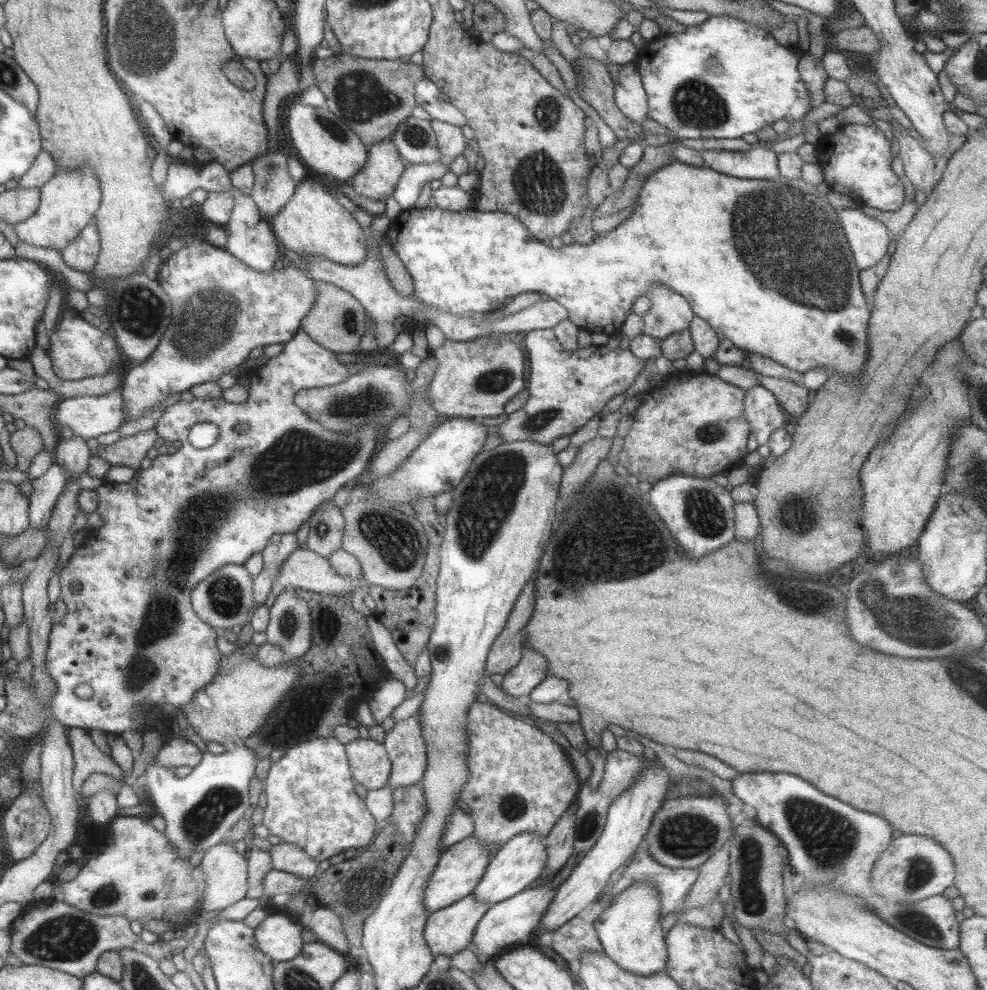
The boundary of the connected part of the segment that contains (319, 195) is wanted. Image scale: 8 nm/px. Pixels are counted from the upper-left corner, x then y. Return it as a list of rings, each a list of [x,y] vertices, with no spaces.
[[[305,178],[300,181],[285,208],[268,220],[282,246],[302,257],[321,256],[346,266],[361,263],[366,258],[366,230],[362,229],[354,214],[344,209],[331,191],[316,180]]]

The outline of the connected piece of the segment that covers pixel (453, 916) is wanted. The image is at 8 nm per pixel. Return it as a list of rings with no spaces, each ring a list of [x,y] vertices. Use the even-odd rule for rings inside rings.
[[[470,895],[446,908],[429,913],[425,937],[433,954],[451,957],[464,950],[472,942],[480,919],[490,908],[490,903]]]

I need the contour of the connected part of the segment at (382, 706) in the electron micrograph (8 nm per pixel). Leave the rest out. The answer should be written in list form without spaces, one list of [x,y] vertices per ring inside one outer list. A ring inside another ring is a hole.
[[[393,676],[379,682],[378,689],[373,693],[369,706],[377,725],[381,725],[392,711],[406,699],[406,686]]]

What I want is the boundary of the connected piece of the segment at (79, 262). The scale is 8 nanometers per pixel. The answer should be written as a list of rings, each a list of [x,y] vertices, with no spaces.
[[[96,222],[88,224],[65,249],[60,251],[64,262],[80,272],[92,271],[96,264],[101,242]]]

